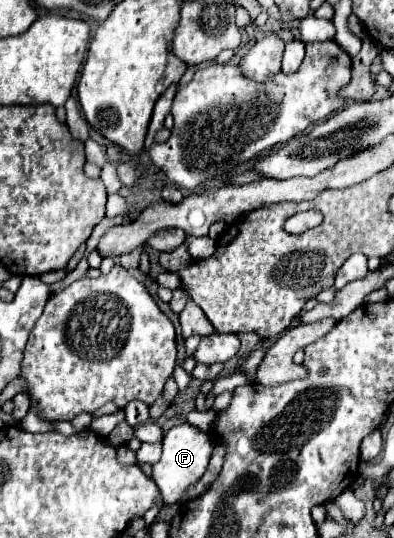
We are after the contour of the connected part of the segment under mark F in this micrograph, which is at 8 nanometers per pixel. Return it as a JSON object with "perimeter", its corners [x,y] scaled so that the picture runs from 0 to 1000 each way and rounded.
{"perimeter":[[[457,786],[416,809],[411,853],[396,864],[386,864],[386,890],[396,894],[421,939],[442,939],[442,935],[467,931],[472,913],[482,905],[492,905],[508,894],[508,887],[518,883],[528,857],[538,849],[538,835],[543,835],[538,809],[508,801],[503,794],[492,794],[482,786]]]}

